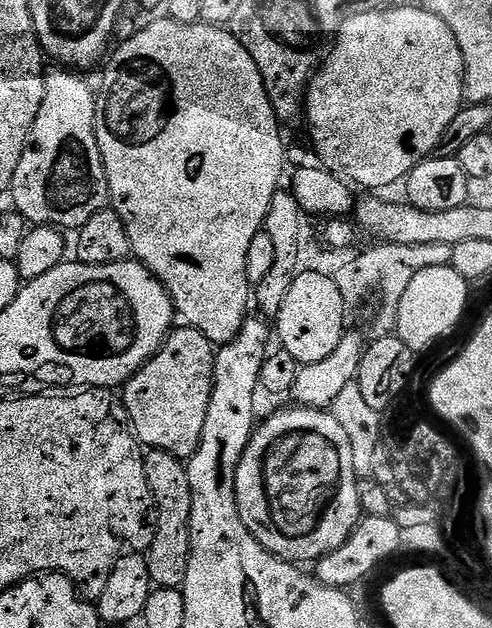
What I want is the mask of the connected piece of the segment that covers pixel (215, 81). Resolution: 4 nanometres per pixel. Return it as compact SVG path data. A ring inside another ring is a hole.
M163 19L152 21L145 29L140 29L129 41L124 41L107 58L104 82L98 85L96 98L96 138L100 154L104 160L104 170L108 180L110 208L119 215L128 232L128 244L135 260L144 265L164 284L164 290L172 296L175 312L185 326L202 331L213 346L229 345L242 331L244 322L250 316L250 282L246 275L246 254L250 252L250 242L264 228L270 203L274 195L281 192L280 180L284 177L284 137L280 134L282 122L276 118L274 107L266 95L264 80L260 74L262 65L246 47L235 32L227 28L197 23L187 25L182 21Z

